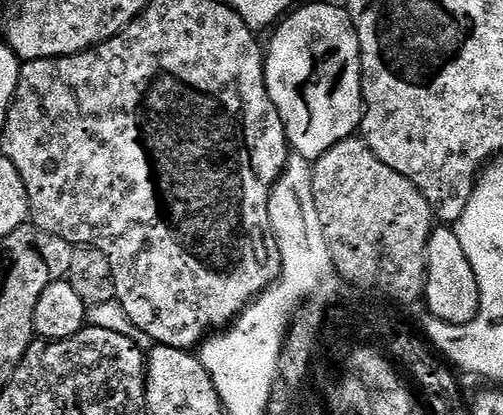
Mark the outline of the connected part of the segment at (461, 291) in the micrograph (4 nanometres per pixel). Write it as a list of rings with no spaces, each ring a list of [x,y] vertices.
[[[437,226],[428,242],[428,280],[424,286],[423,302],[428,303],[427,314],[431,318],[449,327],[463,327],[474,321],[480,308],[478,281],[474,277],[474,269],[470,269],[470,257],[466,257],[451,226]]]

